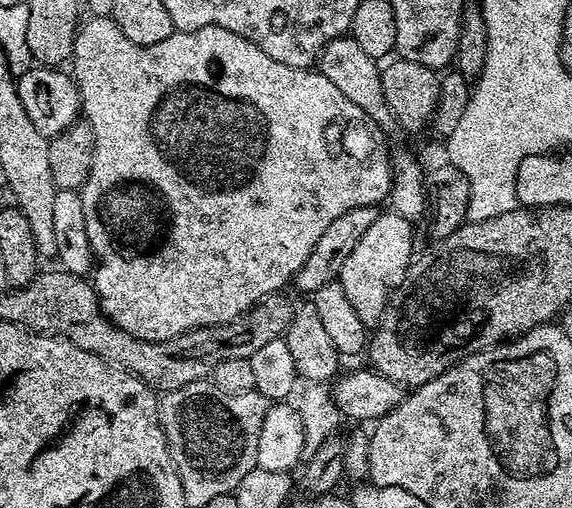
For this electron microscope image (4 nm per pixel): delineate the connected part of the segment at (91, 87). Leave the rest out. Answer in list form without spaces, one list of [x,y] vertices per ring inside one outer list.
[[[89,16],[76,30],[76,42],[72,48],[72,56],[70,58],[71,65],[71,76],[80,89],[80,108],[83,120],[87,121],[88,126],[94,131],[94,159],[90,167],[90,175],[86,179],[84,186],[78,191],[82,199],[82,215],[86,219],[86,239],[90,239],[94,262],[90,280],[96,286],[96,294],[100,297],[100,307],[104,310],[106,316],[122,331],[126,331],[138,339],[165,341],[166,339],[174,339],[183,333],[189,333],[191,329],[225,325],[234,319],[238,319],[243,313],[250,311],[258,304],[263,297],[271,293],[281,292],[285,288],[283,285],[287,281],[289,284],[295,278],[296,273],[302,267],[302,263],[306,263],[306,259],[310,259],[310,251],[314,251],[314,243],[318,243],[320,236],[326,232],[326,227],[330,227],[330,223],[334,223],[334,219],[338,219],[338,215],[346,215],[346,211],[350,211],[354,207],[379,206],[381,204],[380,200],[383,202],[387,198],[388,192],[392,189],[392,177],[384,177],[384,185],[336,185],[337,154],[332,151],[331,148],[333,146],[324,138],[324,125],[328,125],[328,121],[320,121],[320,89],[332,89],[332,93],[336,93],[336,87],[326,79],[326,75],[315,68],[299,69],[298,67],[286,67],[286,63],[278,63],[278,59],[270,59],[270,55],[266,55],[266,51],[262,51],[254,43],[242,39],[242,35],[234,35],[234,31],[226,31],[222,27],[211,25],[210,27],[202,27],[194,31],[186,31],[185,33],[173,31],[170,39],[162,39],[162,43],[139,45],[138,43],[130,43],[130,39],[126,39],[126,35],[122,35],[122,30],[118,28],[118,23],[114,23],[111,16]]]

